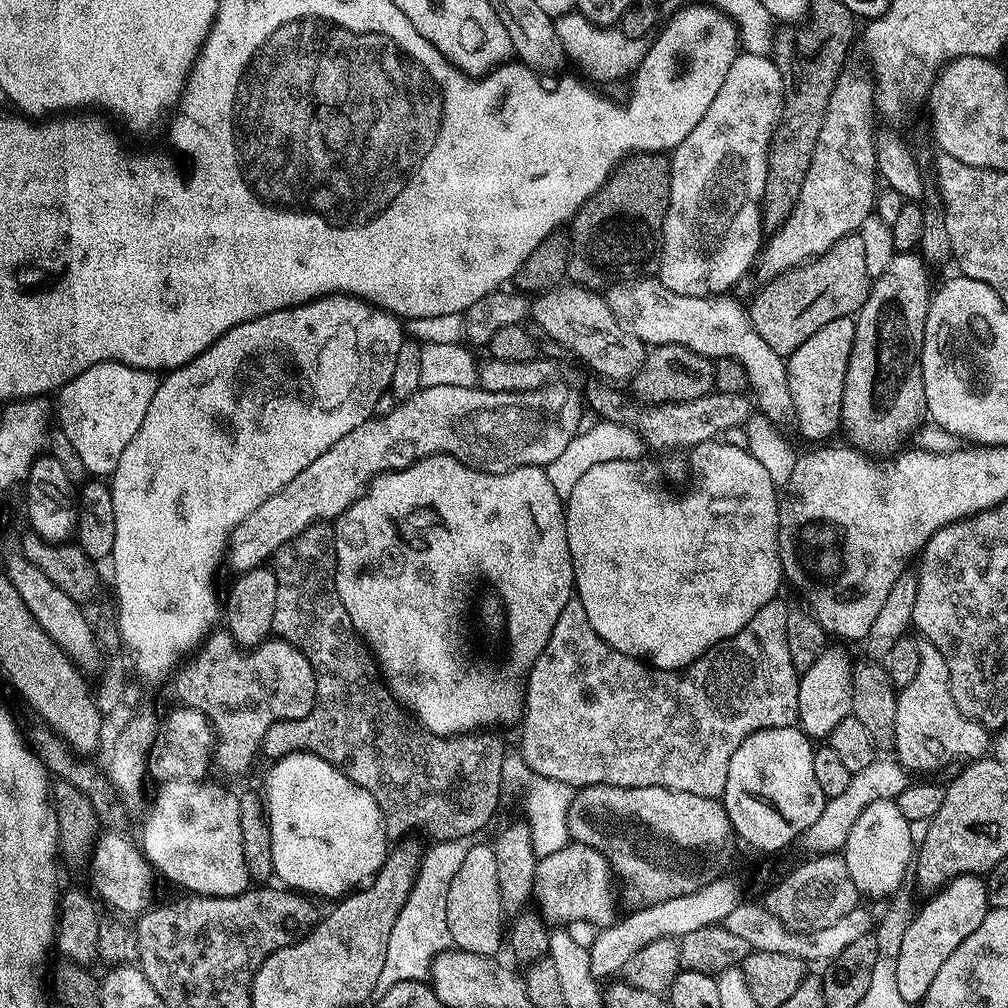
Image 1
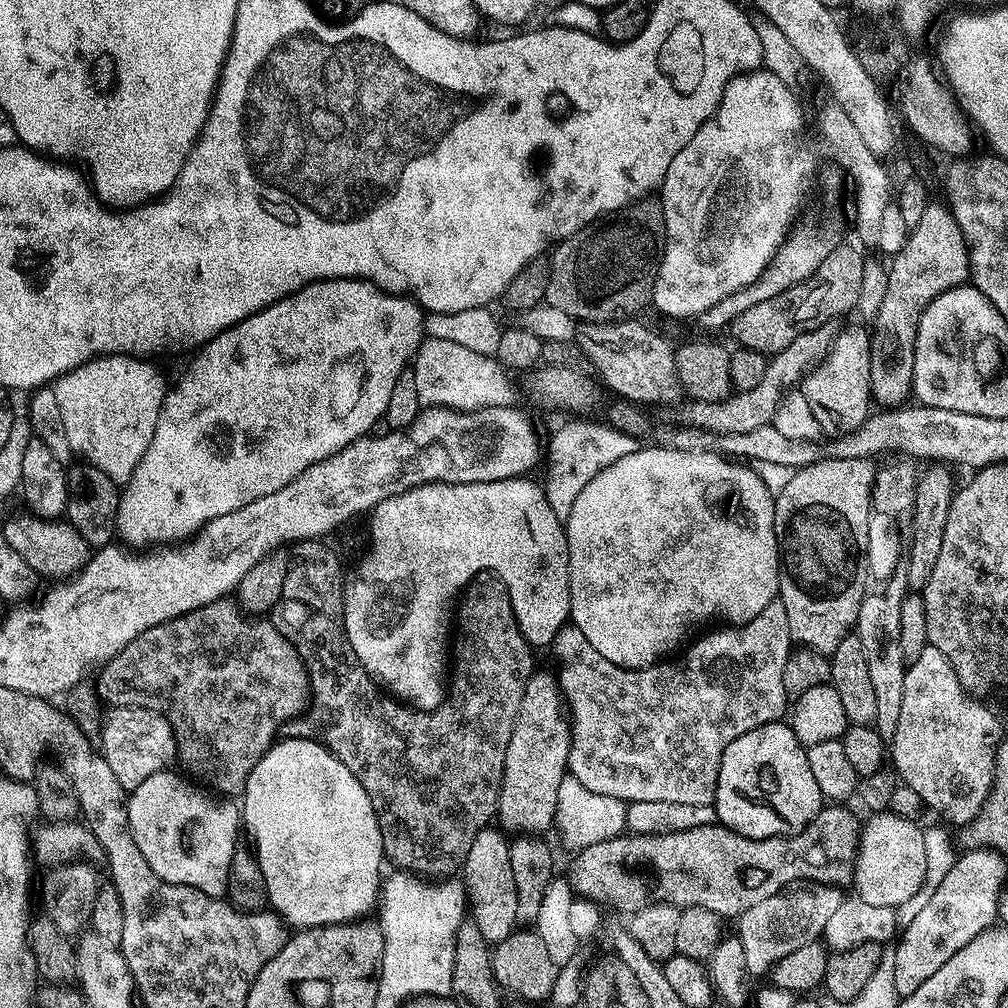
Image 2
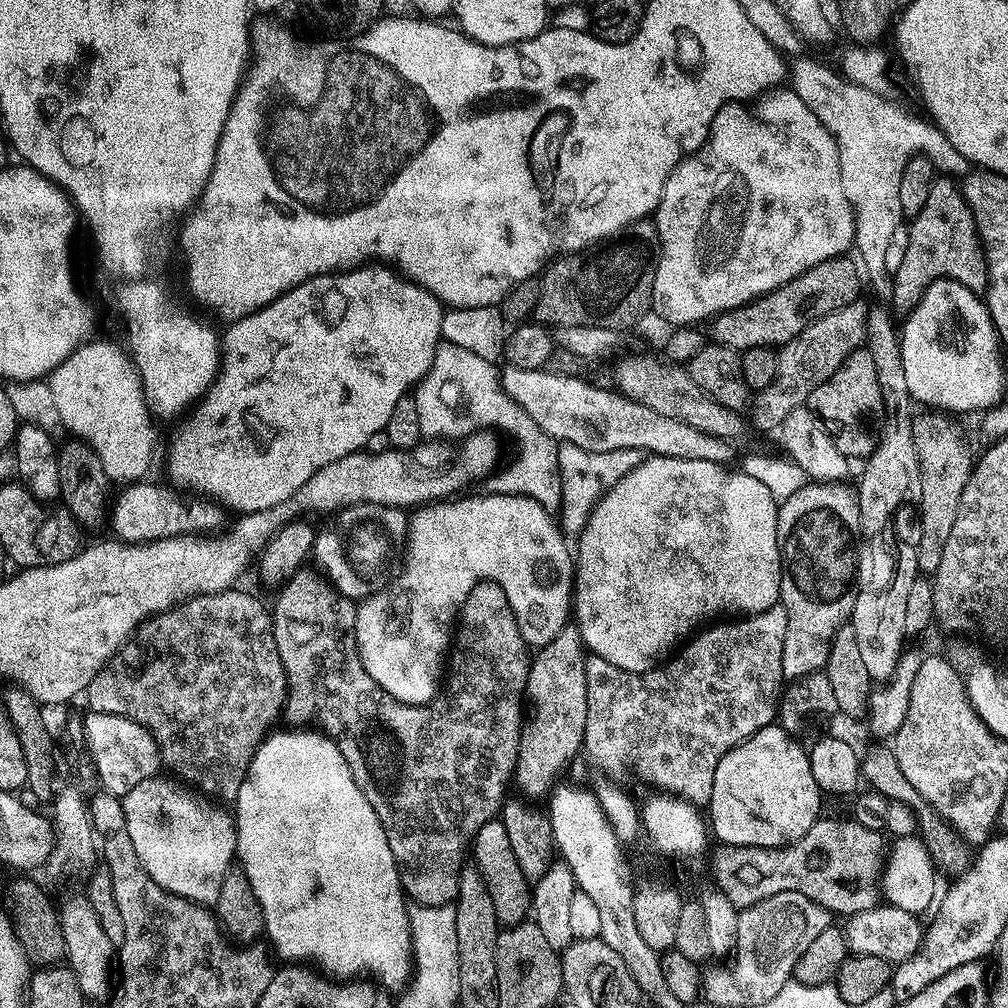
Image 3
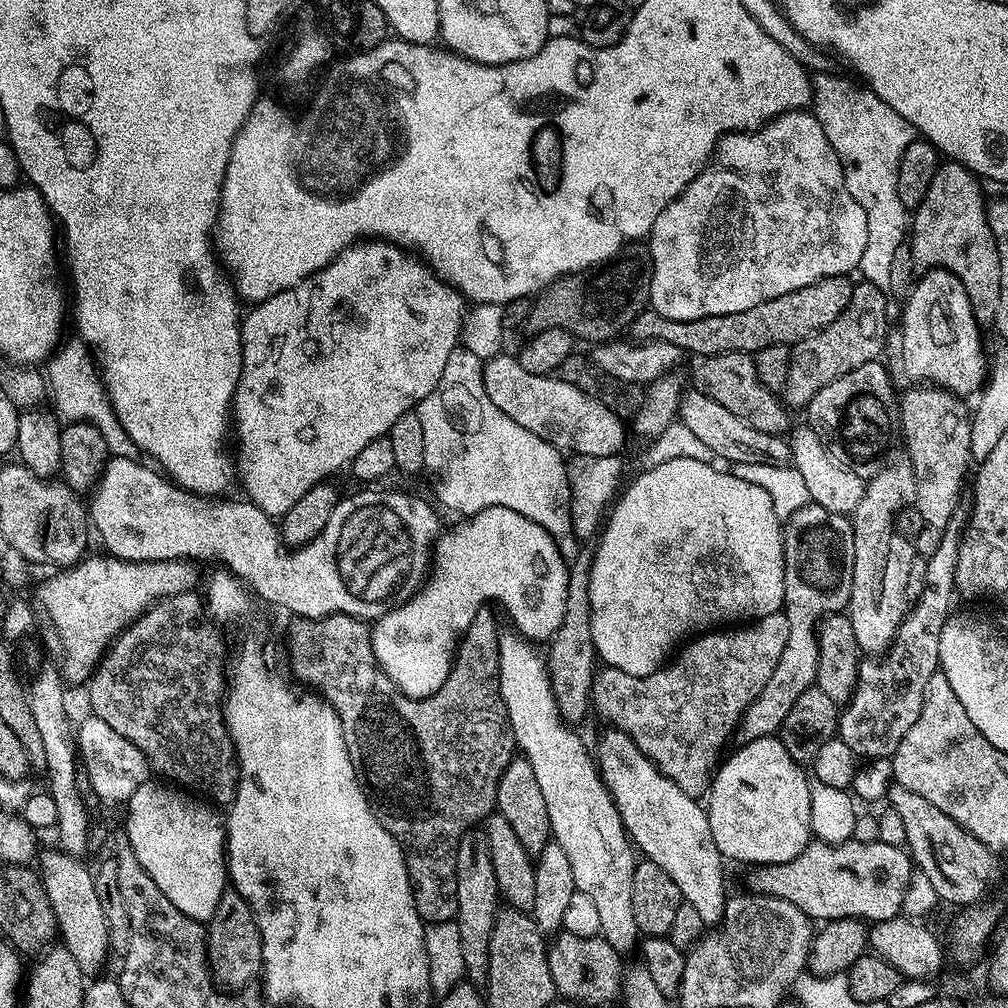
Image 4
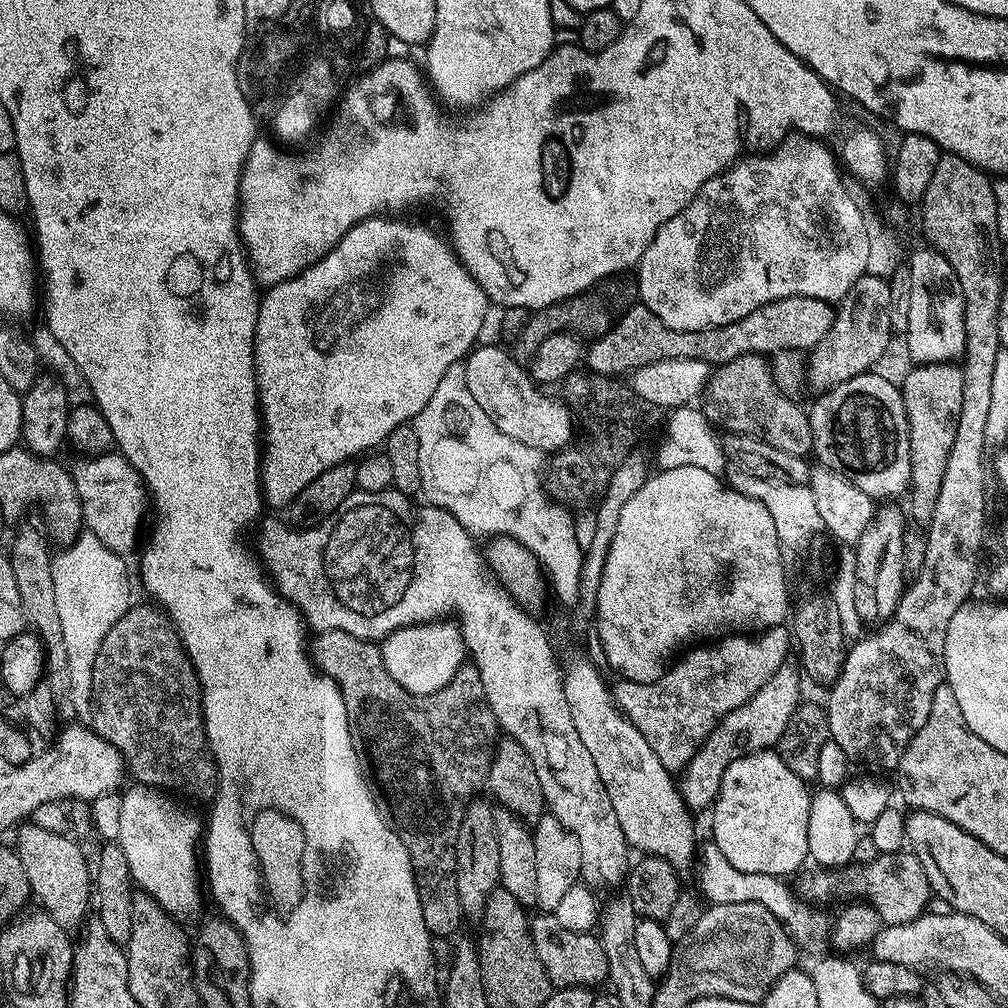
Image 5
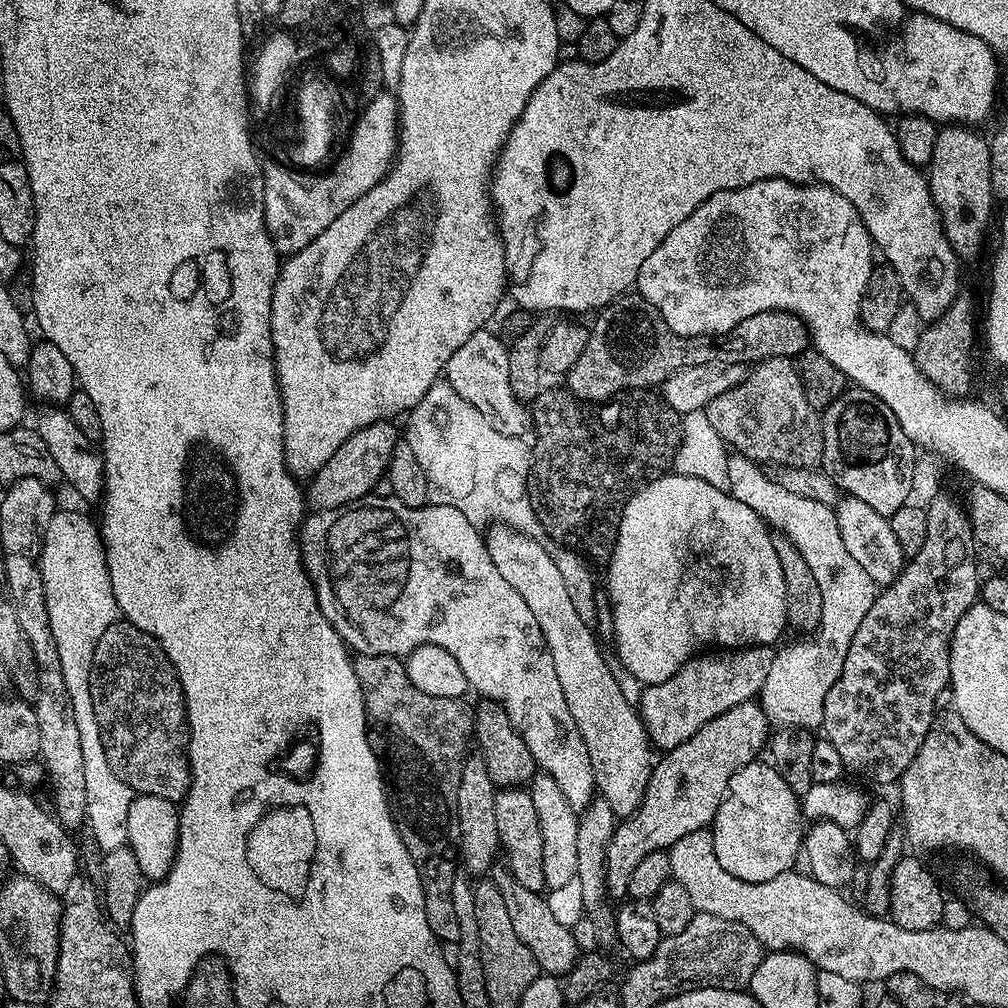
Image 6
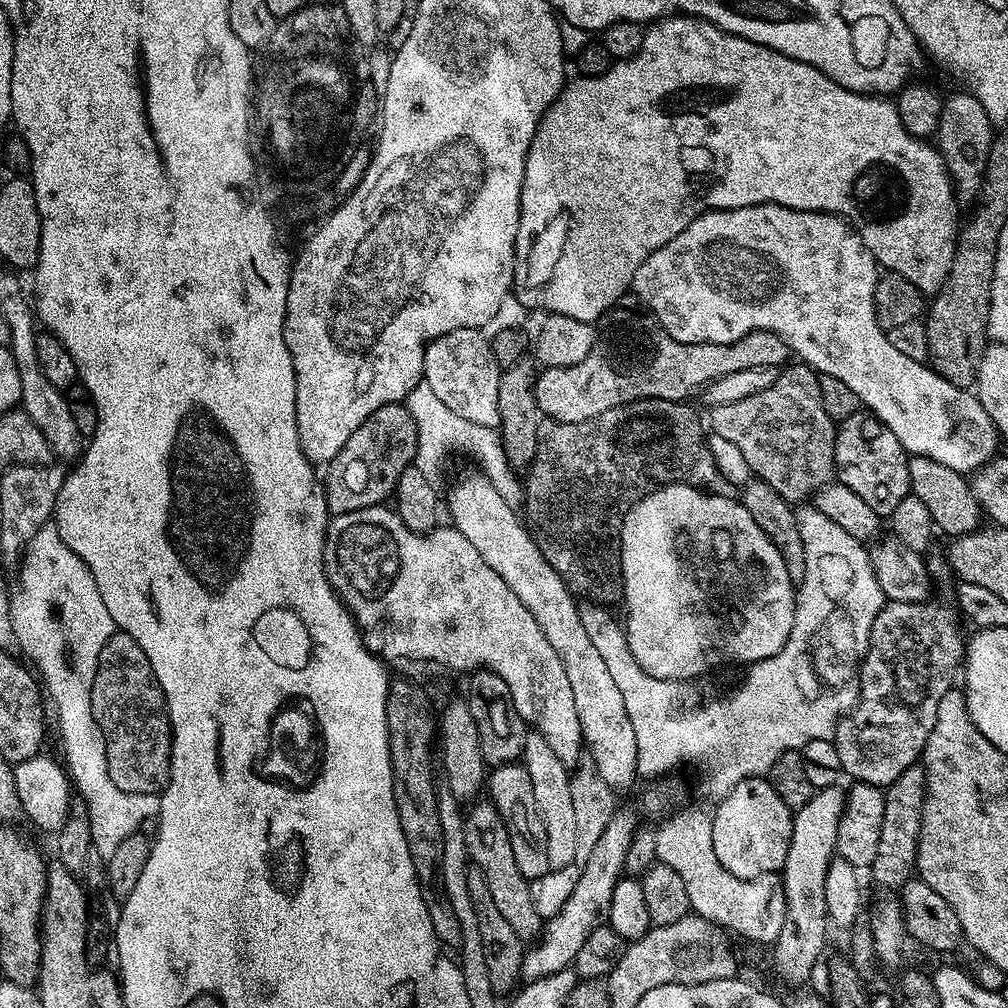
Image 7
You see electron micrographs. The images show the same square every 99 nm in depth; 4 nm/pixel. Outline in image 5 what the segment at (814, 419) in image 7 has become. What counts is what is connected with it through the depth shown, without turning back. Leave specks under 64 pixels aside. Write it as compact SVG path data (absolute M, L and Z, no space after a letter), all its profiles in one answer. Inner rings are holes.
M751 352L719 365L708 377L703 400L702 411L707 423L717 429L725 428L725 433L756 436L774 446L774 450L784 450L795 456L807 457L813 451L808 412L774 386L769 361L763 355Z

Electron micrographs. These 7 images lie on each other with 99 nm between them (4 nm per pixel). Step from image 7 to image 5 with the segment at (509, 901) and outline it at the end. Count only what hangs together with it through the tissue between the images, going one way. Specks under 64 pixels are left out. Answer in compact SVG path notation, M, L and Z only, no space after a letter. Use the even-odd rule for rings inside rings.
M552 914L533 915L528 929L538 954L538 962L542 962L550 982L556 988L592 988L607 981L606 954L592 932L566 930L563 926L558 926L555 915Z

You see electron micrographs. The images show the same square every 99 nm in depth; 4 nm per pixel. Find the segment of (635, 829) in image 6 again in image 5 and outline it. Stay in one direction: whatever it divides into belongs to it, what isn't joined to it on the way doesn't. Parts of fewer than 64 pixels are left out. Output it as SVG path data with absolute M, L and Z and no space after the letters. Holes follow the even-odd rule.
M785 662L782 667L750 698L750 702L742 702L738 710L730 710L714 726L714 730L700 744L700 749L690 758L690 762L679 773L678 787L684 805L693 813L711 809L716 803L716 796L720 793L722 774L730 766L730 762L738 762L738 758L749 756L752 752L772 750L777 747L786 730L786 722L794 714L794 710L802 703L800 696L800 676L802 672L792 662Z

